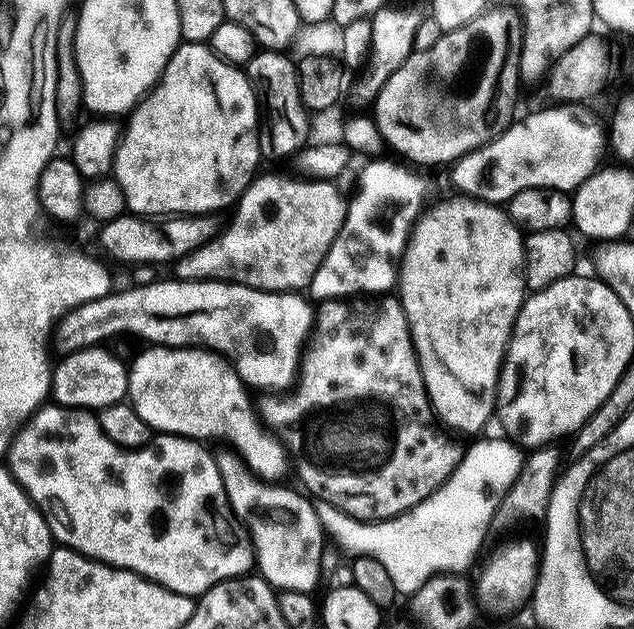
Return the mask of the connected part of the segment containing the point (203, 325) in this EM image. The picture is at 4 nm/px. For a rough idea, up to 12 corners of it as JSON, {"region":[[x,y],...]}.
{"region":[[154,280],[71,308],[59,357],[131,332],[208,348],[251,389],[295,379],[315,309],[297,291]]}

